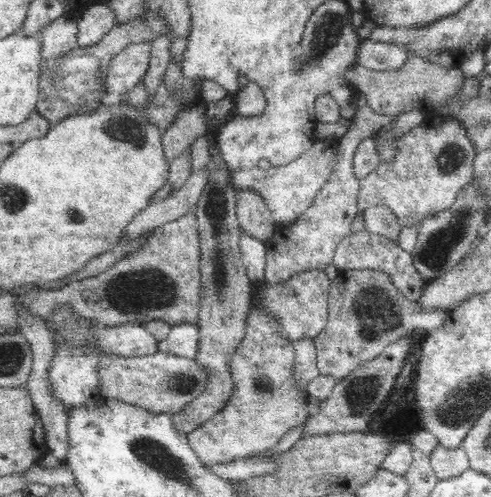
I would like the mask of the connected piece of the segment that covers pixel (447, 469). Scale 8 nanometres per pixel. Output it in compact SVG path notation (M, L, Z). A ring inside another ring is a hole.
M438 445L429 455L430 465L434 466L434 472L439 480L461 475L470 468L469 458L466 451L458 448L446 448Z

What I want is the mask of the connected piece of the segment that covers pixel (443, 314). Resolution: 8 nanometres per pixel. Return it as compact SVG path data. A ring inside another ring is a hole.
M346 270L339 272L331 280L328 299L328 318L324 330L315 336L317 369L320 375L332 375L337 381L346 378L353 370L376 358L389 344L400 337L412 334L415 328L422 328L426 333L440 328L447 319L448 311L440 308L422 310L419 302L414 302L392 283L390 274L382 270Z

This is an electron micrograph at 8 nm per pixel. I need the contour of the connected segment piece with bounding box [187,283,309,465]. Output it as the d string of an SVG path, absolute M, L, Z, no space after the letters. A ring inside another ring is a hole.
M252 284L252 303L250 314L246 320L246 336L236 348L236 354L230 360L230 373L234 379L234 392L227 406L214 418L210 418L187 434L188 444L196 453L198 460L206 465L227 463L237 458L248 458L256 453L268 450L276 446L280 439L295 426L306 424L308 420L307 397L303 390L297 386L293 377L294 347L293 343L279 333L275 320L269 316L263 308L261 296L259 296L259 284Z

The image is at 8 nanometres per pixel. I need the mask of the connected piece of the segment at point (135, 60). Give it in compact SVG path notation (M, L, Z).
M150 41L129 44L112 58L105 76L105 90L120 94L131 91L149 68L150 48Z

